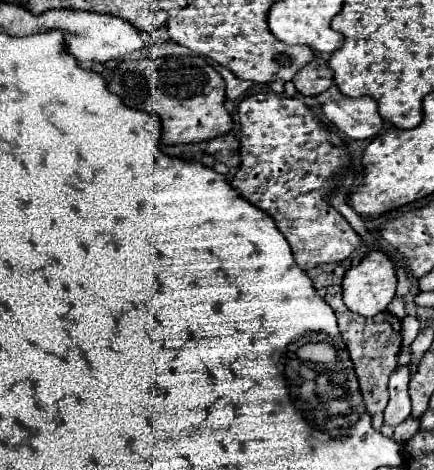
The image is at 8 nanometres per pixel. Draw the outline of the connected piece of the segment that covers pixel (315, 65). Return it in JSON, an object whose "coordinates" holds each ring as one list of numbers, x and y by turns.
{"coordinates":[[316,57,304,69,300,69,300,73,296,73,292,83,296,85,300,95,314,97,314,95,326,91,334,83,334,77,332,77,332,71,328,69,326,61]]}

